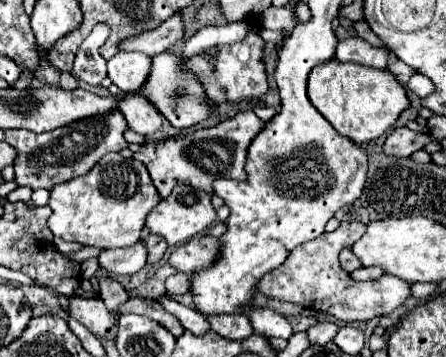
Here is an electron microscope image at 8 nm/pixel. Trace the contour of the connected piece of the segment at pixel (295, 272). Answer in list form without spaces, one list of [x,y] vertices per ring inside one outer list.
[[[344,220],[338,230],[324,232],[318,238],[300,244],[290,252],[290,256],[282,266],[272,270],[258,282],[258,290],[270,298],[294,302],[302,308],[322,310],[344,322],[372,320],[376,316],[384,316],[396,310],[410,296],[410,282],[388,276],[388,274],[380,276],[374,282],[354,282],[350,274],[346,274],[338,266],[340,250],[346,246],[352,246],[364,232],[366,232],[366,226],[362,222]]]

